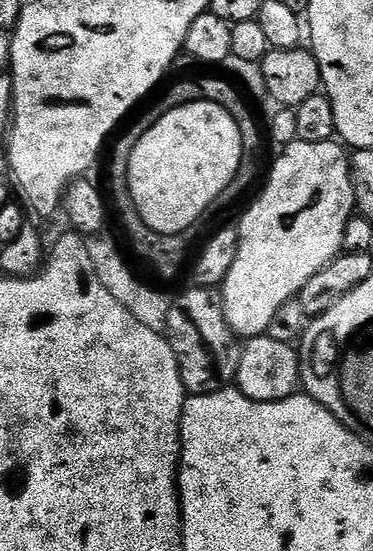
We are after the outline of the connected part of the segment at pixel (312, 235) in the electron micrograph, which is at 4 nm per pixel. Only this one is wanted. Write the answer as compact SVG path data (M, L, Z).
M294 141L284 146L281 153L283 156L271 167L271 176L268 177L263 192L256 197L255 204L244 213L243 220L238 220L237 257L221 284L225 321L229 321L233 333L243 341L267 334L277 309L281 309L281 305L285 305L290 299L296 298L305 281L309 281L309 277L313 277L339 258L343 251L345 225L357 211L351 184L349 155L338 142Z

